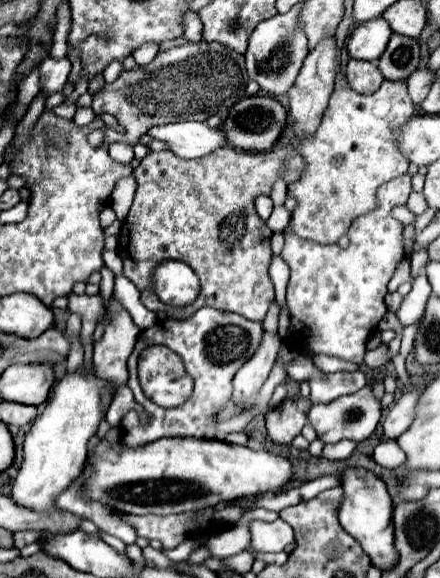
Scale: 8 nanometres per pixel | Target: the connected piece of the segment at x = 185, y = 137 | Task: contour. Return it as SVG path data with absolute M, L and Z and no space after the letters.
M198 121L160 125L160 127L152 127L148 133L154 139L166 141L170 145L170 151L174 151L178 157L184 159L210 155L216 149L228 145L226 133L222 129L208 127L206 123L198 123Z

